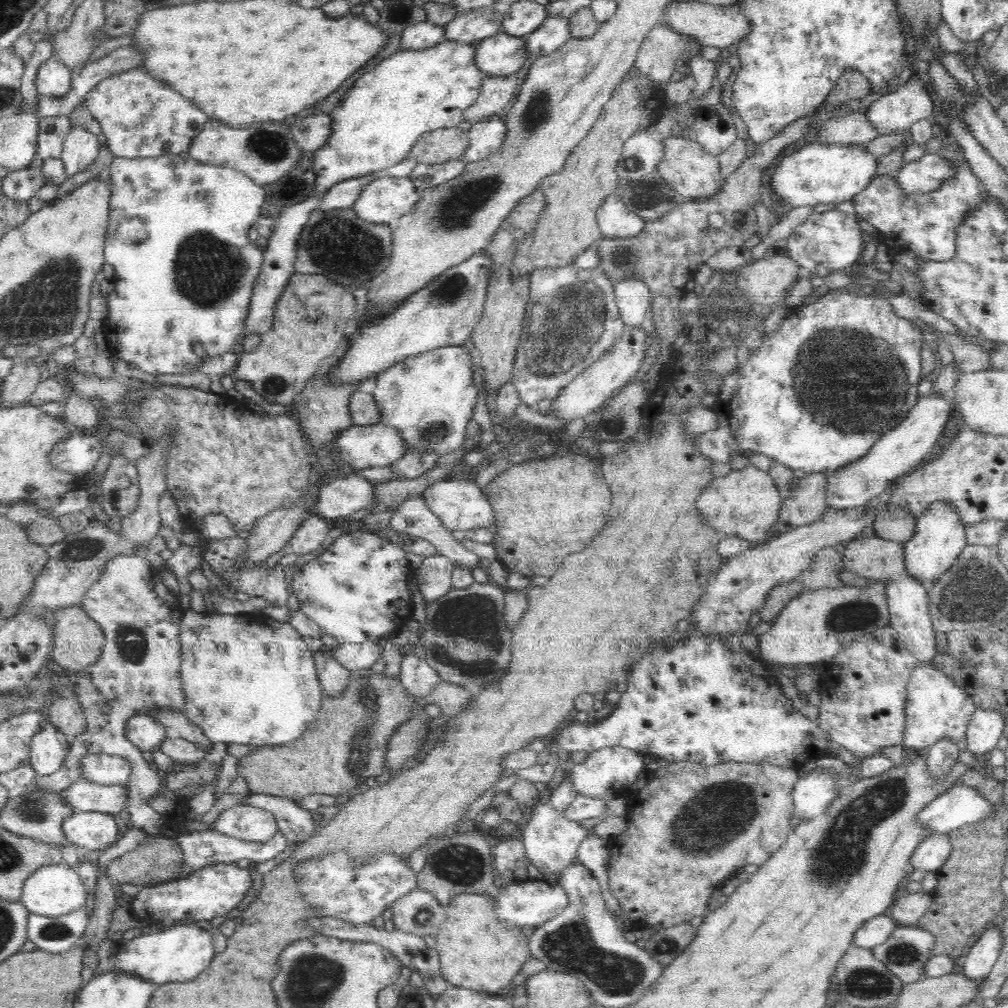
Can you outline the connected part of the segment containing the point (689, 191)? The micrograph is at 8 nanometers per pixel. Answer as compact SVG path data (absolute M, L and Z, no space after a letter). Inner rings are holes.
M668 136L663 138L662 143L664 152L656 170L670 189L676 190L686 200L712 198L722 189L725 178L720 175L717 155L706 152L704 147L692 138Z

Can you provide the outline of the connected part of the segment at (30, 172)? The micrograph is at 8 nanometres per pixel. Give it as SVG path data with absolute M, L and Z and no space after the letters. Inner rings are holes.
M24 167L13 171L3 178L2 191L8 199L28 201L45 186L44 175L40 167Z

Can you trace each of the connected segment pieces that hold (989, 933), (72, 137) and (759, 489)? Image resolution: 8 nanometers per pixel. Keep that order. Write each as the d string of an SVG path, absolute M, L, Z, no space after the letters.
M995 923L989 925L969 949L964 958L962 975L970 977L970 979L984 980L990 974L991 968L1000 956L1003 945L1002 932Z
M80 126L70 129L59 156L64 163L66 174L73 175L86 170L96 160L100 147L95 134Z
M754 465L746 466L742 470L732 470L729 474L722 477L714 477L708 484L708 488L698 496L696 500L696 509L702 514L702 520L706 526L714 528L722 537L736 536L743 540L748 540L751 545L764 544L772 537L776 521L778 520L779 510L782 504L780 491L774 483L774 479Z

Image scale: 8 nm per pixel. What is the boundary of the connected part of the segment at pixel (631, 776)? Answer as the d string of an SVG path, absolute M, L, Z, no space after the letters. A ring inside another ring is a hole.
M615 746L605 748L600 751L594 751L590 753L586 759L584 759L584 762L583 760L575 761L574 763L569 764L569 768L571 770L570 777L572 784L578 793L588 797L600 797L611 800L614 798L614 793L616 790L622 788L622 786L628 787L636 780L638 773L645 770L644 765L644 756L642 756L640 753L621 746Z

